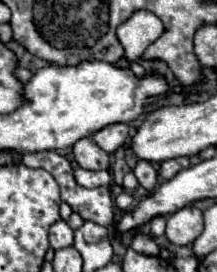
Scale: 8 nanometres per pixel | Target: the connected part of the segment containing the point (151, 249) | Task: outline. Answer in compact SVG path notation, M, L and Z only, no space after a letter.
M136 232L132 236L130 248L136 250L136 252L140 252L140 254L146 254L146 256L158 256L158 250L160 250L158 244L152 238L148 238L146 234L142 234L142 232Z

